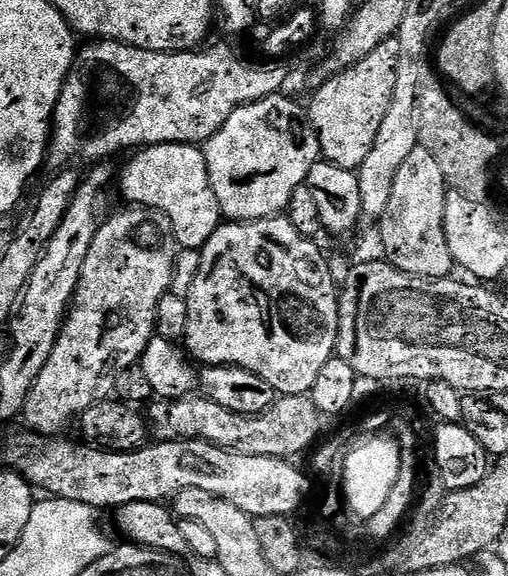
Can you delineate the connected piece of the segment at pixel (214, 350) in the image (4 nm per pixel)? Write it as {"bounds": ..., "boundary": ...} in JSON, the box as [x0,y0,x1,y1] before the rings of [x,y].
{"bounds":[184,217,339,396],"boundary":[[[287,217],[253,223],[222,222],[200,248],[201,264],[187,301],[184,350],[205,367],[238,367],[263,377],[278,396],[309,395],[315,377],[335,358],[339,337],[339,287],[314,240],[303,237]]]}

